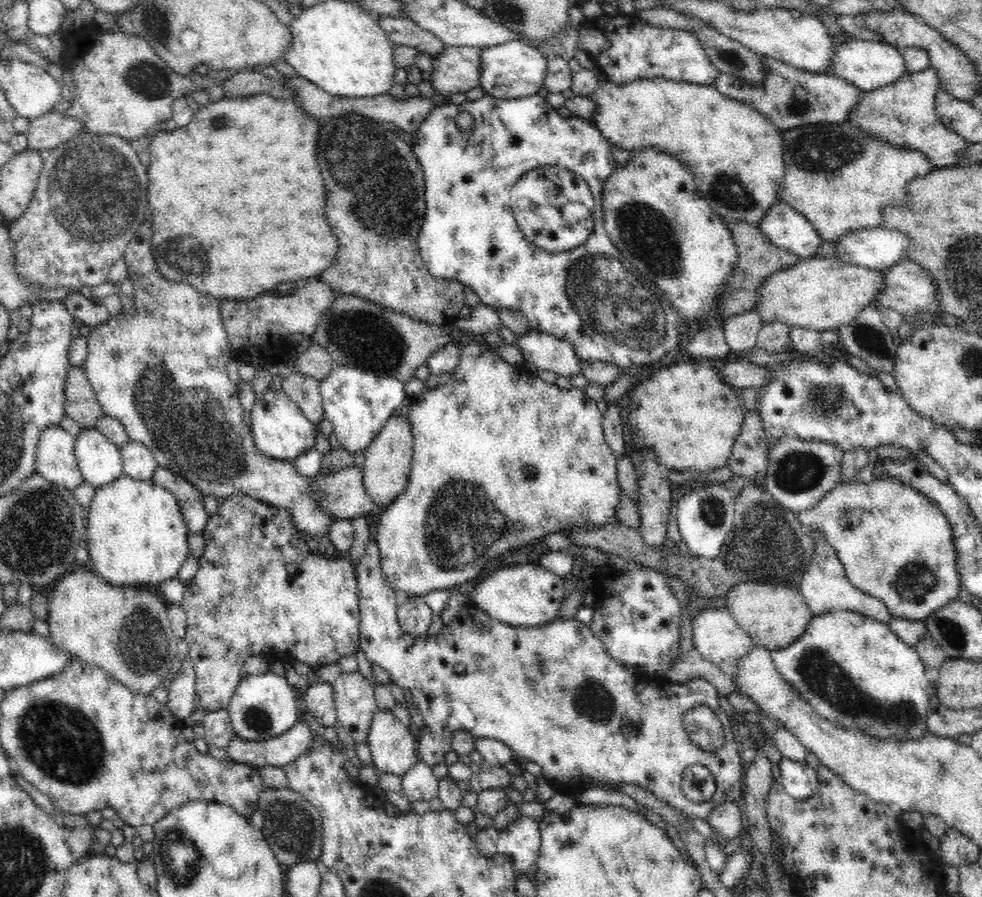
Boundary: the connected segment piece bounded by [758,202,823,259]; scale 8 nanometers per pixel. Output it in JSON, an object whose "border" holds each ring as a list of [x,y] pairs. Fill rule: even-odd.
{"border":[[[786,203],[772,206],[758,227],[772,244],[788,249],[800,259],[818,256],[816,248],[822,244],[823,237],[803,213],[796,212]]]}

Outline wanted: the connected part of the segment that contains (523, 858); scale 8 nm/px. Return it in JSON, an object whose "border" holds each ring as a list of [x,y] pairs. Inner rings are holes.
{"border":[[[520,816],[499,831],[497,852],[506,855],[514,872],[524,876],[538,860],[541,847],[540,823],[530,817]]]}

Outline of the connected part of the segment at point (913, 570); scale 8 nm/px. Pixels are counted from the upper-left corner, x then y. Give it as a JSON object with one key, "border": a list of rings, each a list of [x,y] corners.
{"border":[[[895,477],[877,478],[877,480],[870,483],[858,481],[838,482],[837,486],[826,493],[820,501],[814,503],[812,508],[806,510],[806,512],[800,512],[800,524],[808,531],[812,531],[814,535],[822,537],[829,546],[832,546],[840,562],[843,564],[852,586],[867,593],[868,597],[874,596],[877,600],[882,601],[893,618],[922,621],[930,618],[935,612],[942,611],[948,604],[960,600],[958,587],[961,585],[961,582],[956,570],[956,550],[954,550],[954,531],[952,531],[951,522],[948,521],[947,516],[941,513],[940,506],[936,505],[936,502]]]}

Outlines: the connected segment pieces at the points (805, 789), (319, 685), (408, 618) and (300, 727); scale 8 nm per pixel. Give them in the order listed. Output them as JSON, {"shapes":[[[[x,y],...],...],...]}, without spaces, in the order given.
{"shapes":[[[[782,758],[778,766],[780,782],[792,798],[806,800],[818,788],[817,769],[809,764]]],[[[314,682],[305,692],[307,712],[317,723],[324,726],[337,726],[333,686],[329,682]]],[[[408,595],[402,604],[398,604],[398,624],[406,634],[422,636],[427,633],[433,613],[424,597]]],[[[299,717],[296,724],[269,740],[248,741],[233,736],[226,746],[226,754],[230,761],[238,764],[283,767],[314,748],[313,734],[310,726]]]]}

